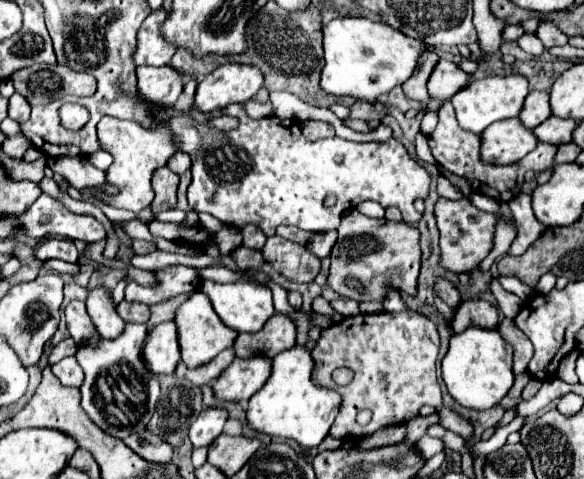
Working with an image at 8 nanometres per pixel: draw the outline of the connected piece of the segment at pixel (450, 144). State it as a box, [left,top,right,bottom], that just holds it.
[429,101,557,203]

